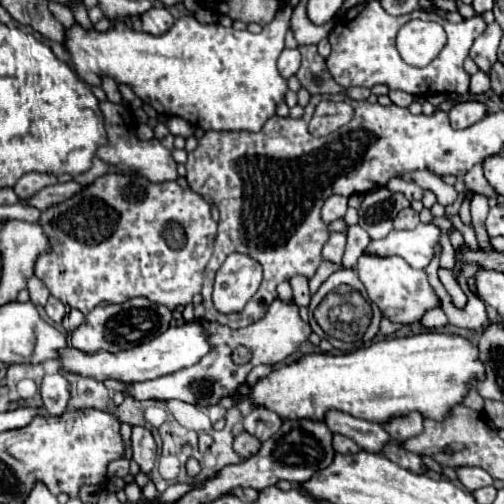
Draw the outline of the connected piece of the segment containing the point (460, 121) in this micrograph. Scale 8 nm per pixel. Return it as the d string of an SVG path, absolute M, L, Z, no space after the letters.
M463 101L453 105L453 109L449 111L449 119L455 129L465 129L475 121L483 119L485 115L487 115L487 105L481 101Z

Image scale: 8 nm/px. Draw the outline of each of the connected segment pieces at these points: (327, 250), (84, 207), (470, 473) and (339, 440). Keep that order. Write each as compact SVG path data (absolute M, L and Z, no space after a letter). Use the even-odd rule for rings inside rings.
M331 233L329 241L323 245L323 259L333 261L333 263L341 263L343 251L345 251L345 243L347 243L347 235L345 233Z
M121 173L97 177L77 195L41 211L39 225L49 239L51 251L37 257L35 275L53 297L71 309L79 309L83 315L103 301L119 303L131 297L147 297L171 311L177 305L189 305L193 295L201 291L203 269L213 255L217 237L217 223L211 219L211 209L199 193L179 187L175 181L151 183L147 177Z
M459 467L457 469L457 479L471 493L477 491L477 489L481 489L481 487L485 487L485 485L493 483L491 475L487 471L483 471L483 469L479 469L479 467Z
M333 435L333 445L337 453L359 453L361 451L361 447L345 435Z

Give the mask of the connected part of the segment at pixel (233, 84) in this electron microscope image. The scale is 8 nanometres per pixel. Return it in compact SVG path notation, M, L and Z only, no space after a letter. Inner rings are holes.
M283 5L277 11L277 17L269 25L265 25L259 35L253 35L247 29L224 27L219 23L205 25L199 23L193 15L183 15L181 19L177 19L175 25L161 37L133 31L125 23L115 23L105 33L97 33L95 29L85 31L83 27L73 25L69 29L65 49L71 53L77 75L89 85L99 85L101 75L109 75L117 83L129 85L133 93L141 101L149 103L157 113L183 117L191 125L205 131L259 131L263 123L275 115L275 105L283 101L283 95L287 91L287 81L277 71L277 57L283 51L283 39L289 29L291 11L293 9L289 5Z

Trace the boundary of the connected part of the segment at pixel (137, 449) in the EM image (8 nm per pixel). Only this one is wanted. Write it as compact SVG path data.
M141 425L131 427L131 443L133 443L133 459L149 475L155 461L155 451L157 451L151 431Z

